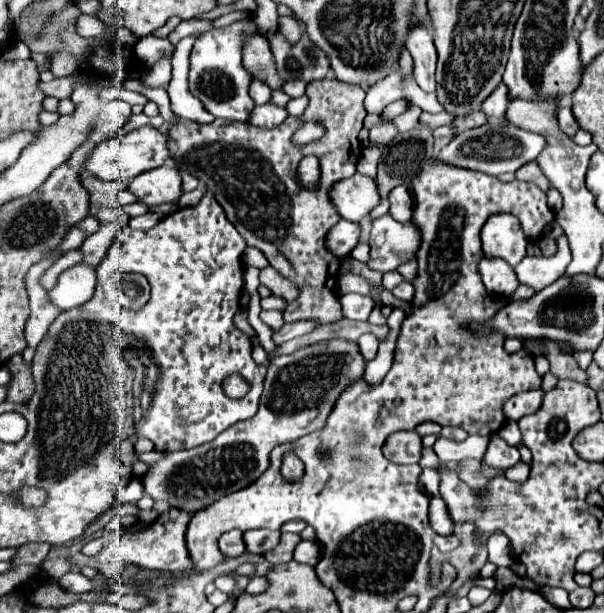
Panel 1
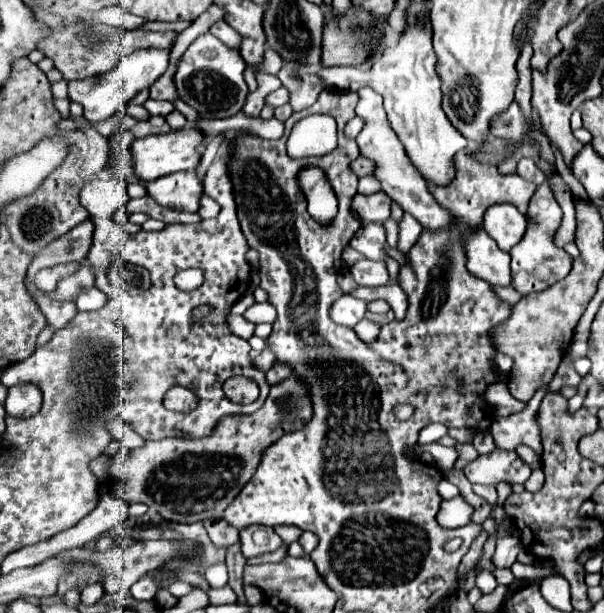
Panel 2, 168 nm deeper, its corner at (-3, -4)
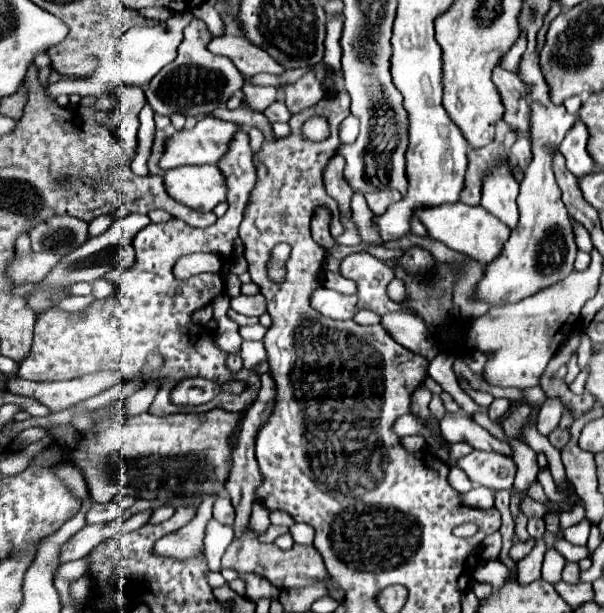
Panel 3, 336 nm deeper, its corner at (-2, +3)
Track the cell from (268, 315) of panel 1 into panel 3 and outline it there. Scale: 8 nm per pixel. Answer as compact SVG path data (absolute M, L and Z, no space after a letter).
M239 294L231 298L231 308L245 316L261 316L265 312L265 298L261 294L255 294L255 296Z

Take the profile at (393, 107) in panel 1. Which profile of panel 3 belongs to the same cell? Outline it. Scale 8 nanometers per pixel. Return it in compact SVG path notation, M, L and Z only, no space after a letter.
M347 116L341 124L341 130L339 130L339 138L343 144L351 144L357 140L357 134L359 134L359 120L355 116Z

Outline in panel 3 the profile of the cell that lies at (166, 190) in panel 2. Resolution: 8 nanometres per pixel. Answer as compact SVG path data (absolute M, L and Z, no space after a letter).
M215 164L167 170L163 182L171 198L199 212L211 212L227 198L225 178Z

